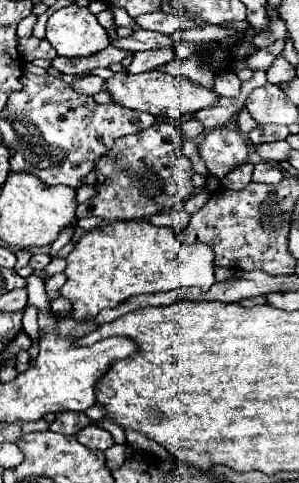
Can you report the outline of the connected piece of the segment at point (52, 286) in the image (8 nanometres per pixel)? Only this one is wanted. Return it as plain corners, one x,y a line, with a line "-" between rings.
61,272
61,274
55,274
55,276
51,276
51,278
47,278
47,282
45,282
45,290
47,290
47,296
51,298
51,300
55,300
55,298
59,298
59,288
65,284
65,274

